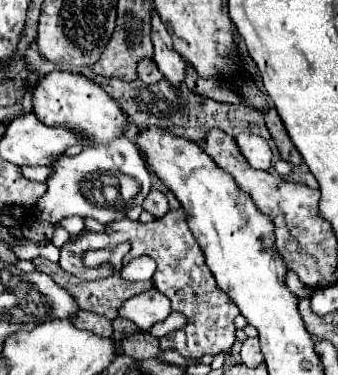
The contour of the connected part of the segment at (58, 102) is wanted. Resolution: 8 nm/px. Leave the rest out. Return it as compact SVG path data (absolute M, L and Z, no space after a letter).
M54 70L40 78L32 92L32 112L46 126L64 126L88 136L92 142L108 142L124 132L124 114L114 98L82 74Z

